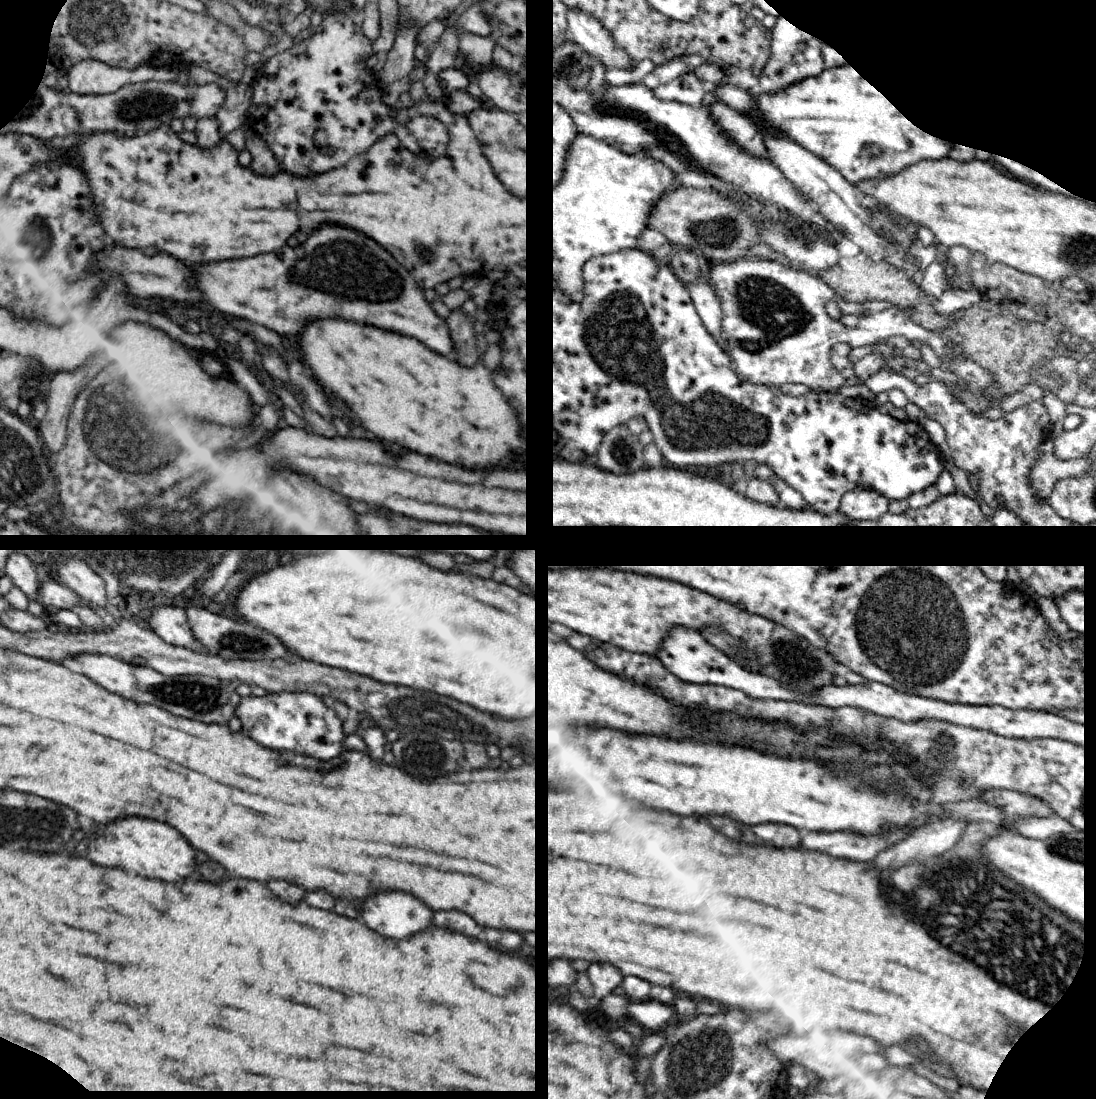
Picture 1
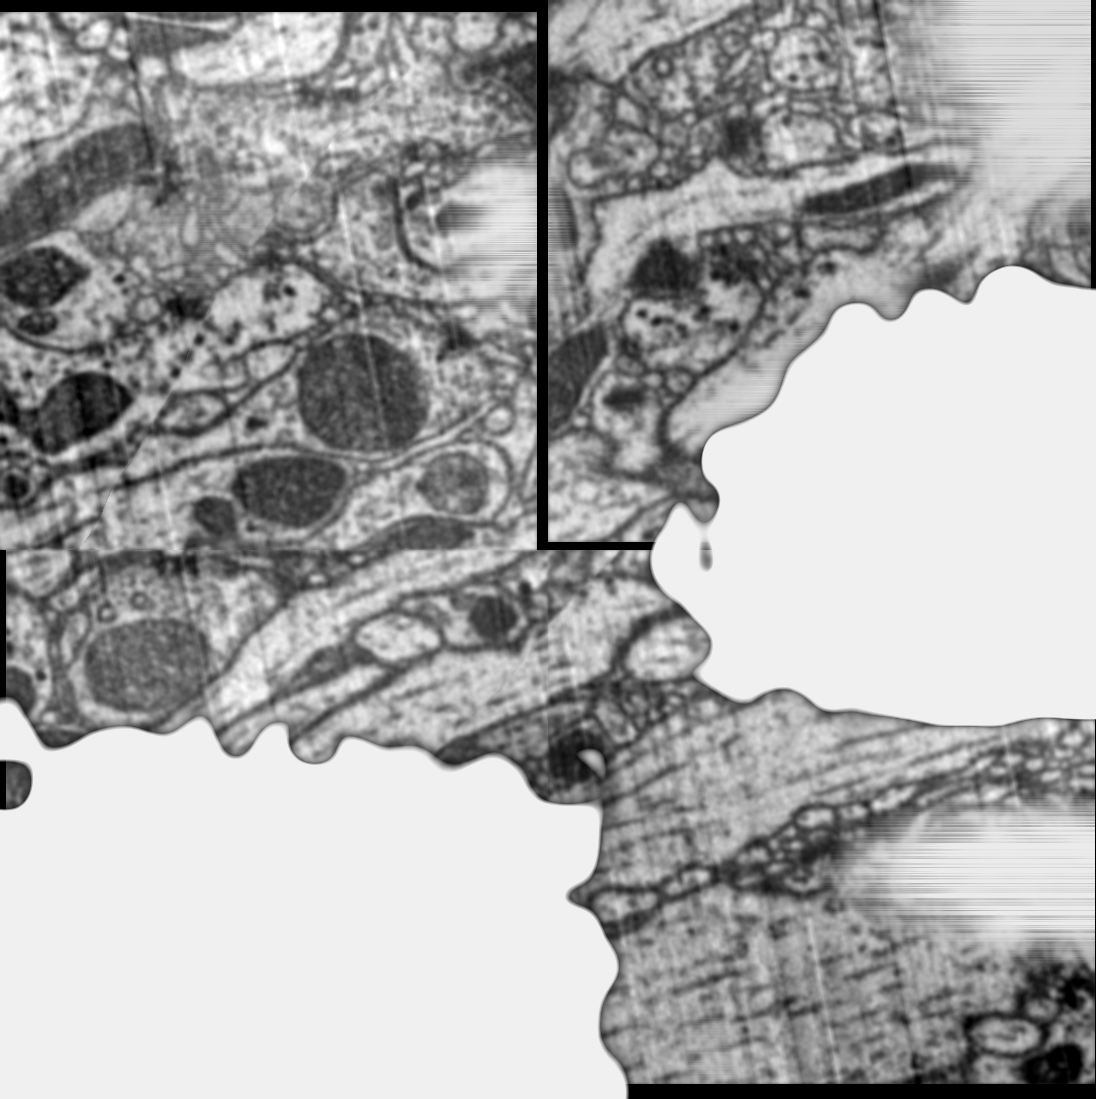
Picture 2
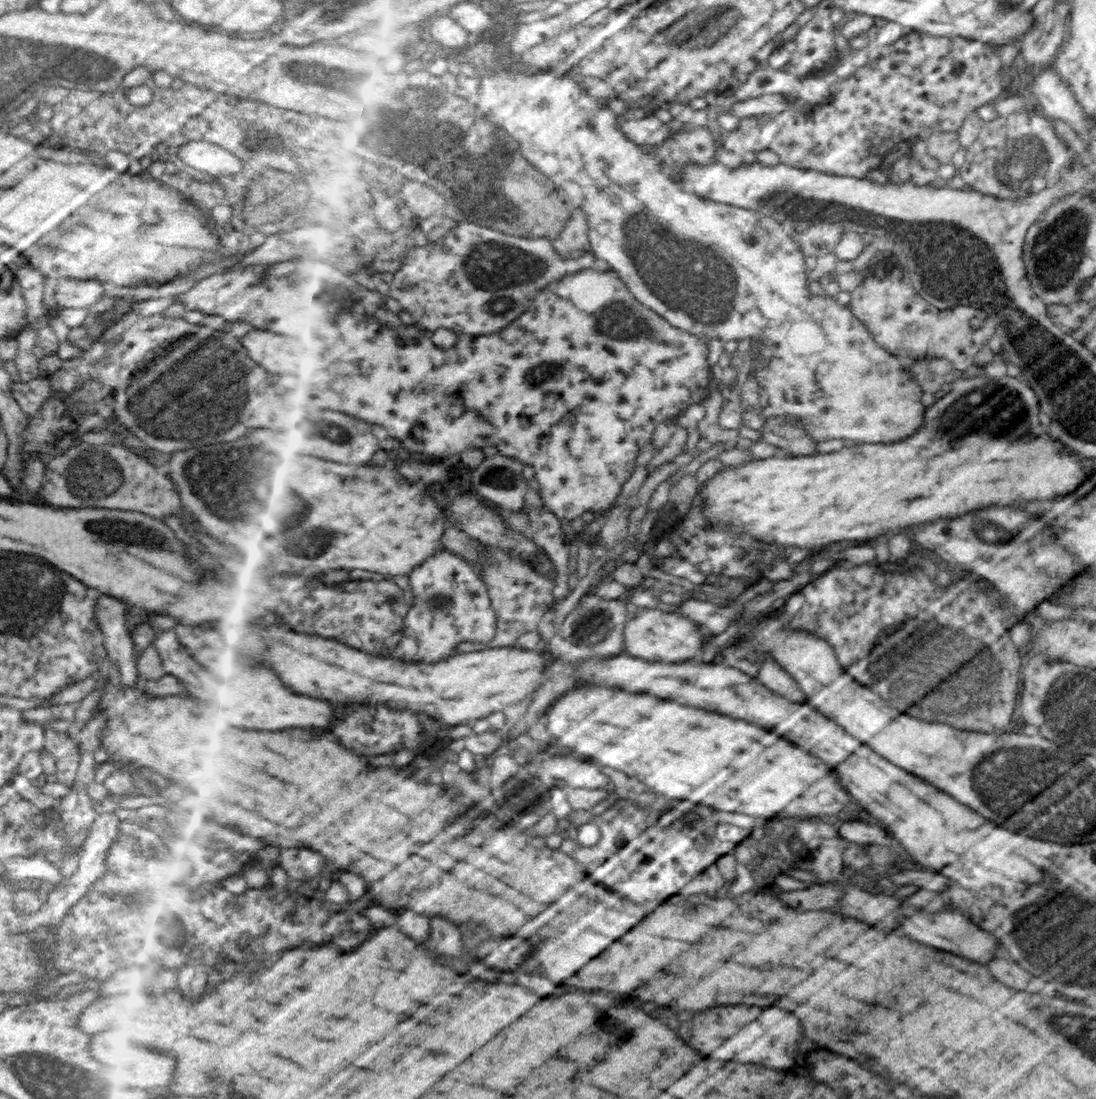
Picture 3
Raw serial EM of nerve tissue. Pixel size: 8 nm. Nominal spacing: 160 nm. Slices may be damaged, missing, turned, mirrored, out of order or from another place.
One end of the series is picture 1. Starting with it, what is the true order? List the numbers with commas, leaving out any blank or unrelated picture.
1, 2, 3

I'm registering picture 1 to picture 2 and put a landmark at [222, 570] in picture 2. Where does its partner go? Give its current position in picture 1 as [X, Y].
[237, 368]

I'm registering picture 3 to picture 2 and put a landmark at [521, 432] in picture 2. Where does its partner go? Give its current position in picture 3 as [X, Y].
[29, 425]

